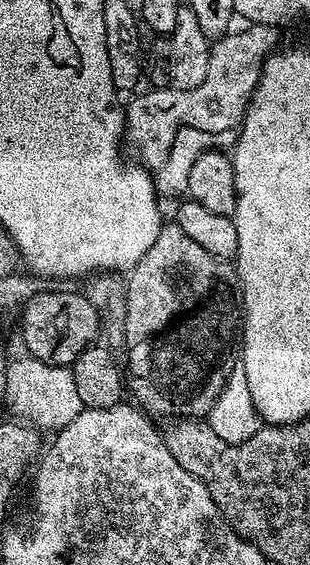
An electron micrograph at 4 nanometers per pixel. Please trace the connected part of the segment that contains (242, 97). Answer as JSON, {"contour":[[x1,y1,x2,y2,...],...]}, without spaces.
{"contour":[[250,24,247,29,230,31,210,44,207,79,199,87,190,89,153,89,150,93,138,92,125,109,124,140,138,153,146,166,158,167,167,159,175,140,176,132,183,127,198,128,212,135,236,130,245,120,257,81,261,77,261,67,265,58,278,48,278,30,272,25]]}

